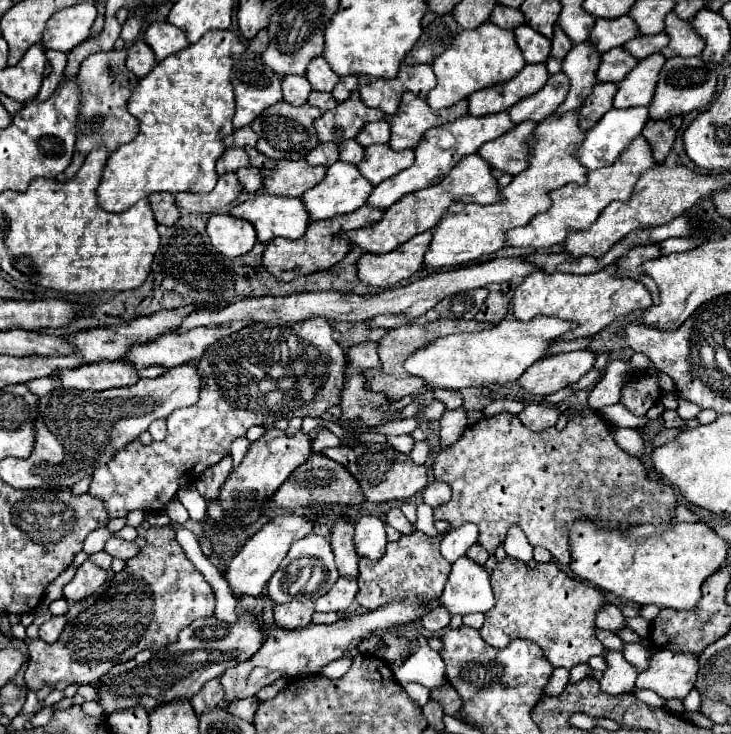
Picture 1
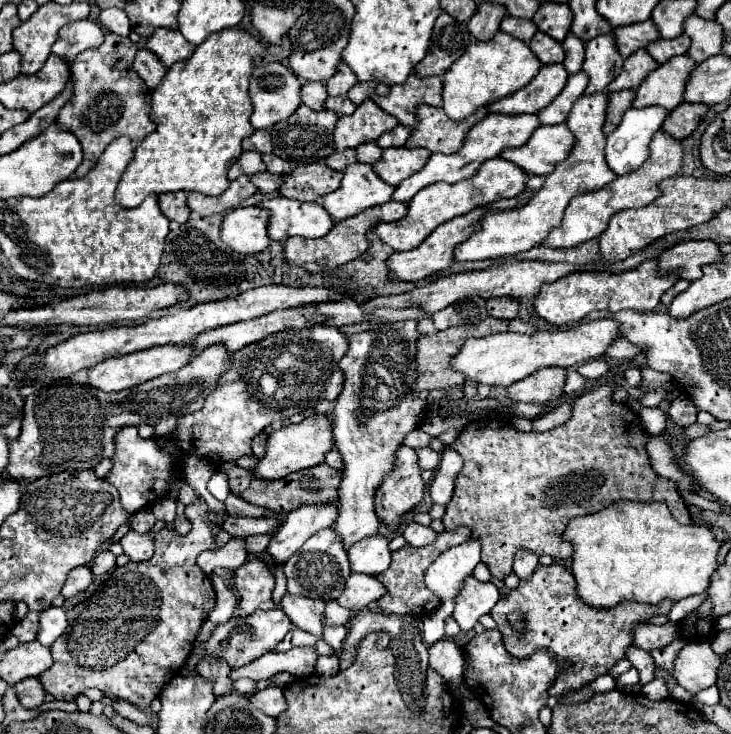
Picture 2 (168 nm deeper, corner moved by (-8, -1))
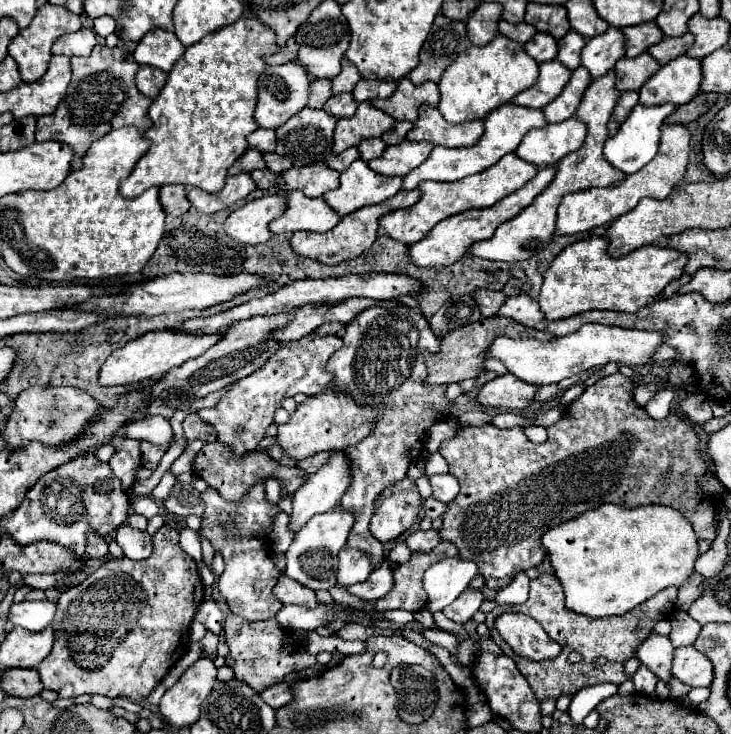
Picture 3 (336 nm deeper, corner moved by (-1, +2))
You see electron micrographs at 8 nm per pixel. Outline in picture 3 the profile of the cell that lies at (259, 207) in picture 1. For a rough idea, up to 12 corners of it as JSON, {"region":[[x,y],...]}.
{"region":[[291,191],[271,233],[329,231],[341,217],[325,199]]}

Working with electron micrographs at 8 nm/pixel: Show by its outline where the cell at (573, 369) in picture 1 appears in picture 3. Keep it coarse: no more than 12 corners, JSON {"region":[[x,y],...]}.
{"region":[[507,373],[479,387],[483,407],[519,411],[535,385]]}

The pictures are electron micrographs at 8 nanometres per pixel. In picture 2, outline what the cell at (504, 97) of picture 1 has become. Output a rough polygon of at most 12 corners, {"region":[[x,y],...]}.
{"region":[[562,64],[542,66],[522,90],[488,106],[494,114],[538,112],[564,88]]}

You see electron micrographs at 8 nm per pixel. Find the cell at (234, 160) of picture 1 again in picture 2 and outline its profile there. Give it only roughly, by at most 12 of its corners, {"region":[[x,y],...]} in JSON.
{"region":[[254,150],[230,166],[228,178],[264,172],[266,164]]}

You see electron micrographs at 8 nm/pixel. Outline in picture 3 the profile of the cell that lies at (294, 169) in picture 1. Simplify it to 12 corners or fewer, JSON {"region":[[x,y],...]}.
{"region":[[323,161],[281,173],[281,193],[299,189],[323,197],[339,187],[339,173]]}

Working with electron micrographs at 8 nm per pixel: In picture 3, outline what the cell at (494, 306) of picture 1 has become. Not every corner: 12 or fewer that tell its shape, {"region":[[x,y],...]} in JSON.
{"region":[[473,291],[483,317],[493,317],[507,299],[503,291]]}

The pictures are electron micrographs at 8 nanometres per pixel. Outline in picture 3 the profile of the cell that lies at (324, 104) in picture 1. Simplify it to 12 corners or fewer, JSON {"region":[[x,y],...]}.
{"region":[[353,93],[333,95],[325,107],[329,115],[343,119],[357,111]]}

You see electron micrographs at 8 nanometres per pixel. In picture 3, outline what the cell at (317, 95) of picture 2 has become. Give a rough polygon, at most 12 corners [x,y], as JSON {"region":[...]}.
{"region":[[315,79],[309,103],[321,109],[331,95],[331,79]]}

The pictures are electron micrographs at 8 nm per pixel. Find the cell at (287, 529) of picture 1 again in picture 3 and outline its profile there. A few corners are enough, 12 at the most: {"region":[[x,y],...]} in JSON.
{"region":[[333,451],[293,495],[291,529],[337,507],[351,483],[351,461]]}

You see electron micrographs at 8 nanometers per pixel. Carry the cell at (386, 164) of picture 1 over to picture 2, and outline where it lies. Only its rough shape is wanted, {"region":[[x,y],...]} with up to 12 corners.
{"region":[[386,148],[372,164],[392,186],[418,172],[426,148]]}

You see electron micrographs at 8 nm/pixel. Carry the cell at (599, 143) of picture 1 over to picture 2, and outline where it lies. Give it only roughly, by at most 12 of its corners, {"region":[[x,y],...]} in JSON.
{"region":[[628,108],[606,138],[618,176],[642,166],[668,110]]}

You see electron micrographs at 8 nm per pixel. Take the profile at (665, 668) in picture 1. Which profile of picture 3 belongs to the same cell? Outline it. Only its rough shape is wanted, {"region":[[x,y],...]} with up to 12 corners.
{"region":[[695,647],[675,649],[673,675],[709,687],[713,665]]}

